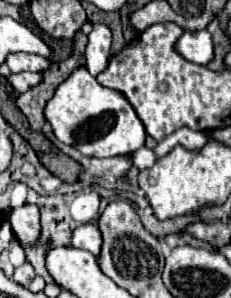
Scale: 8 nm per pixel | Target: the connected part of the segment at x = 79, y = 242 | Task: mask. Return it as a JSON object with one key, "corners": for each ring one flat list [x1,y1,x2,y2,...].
{"corners":[[88,223,88,225,80,225,74,235,72,235,72,247,78,249,86,249,90,251,94,257,100,255,102,249,102,235,96,223]]}

